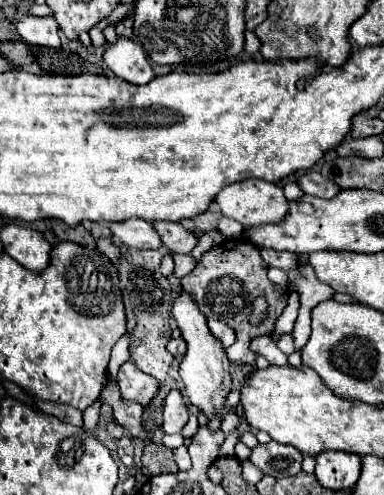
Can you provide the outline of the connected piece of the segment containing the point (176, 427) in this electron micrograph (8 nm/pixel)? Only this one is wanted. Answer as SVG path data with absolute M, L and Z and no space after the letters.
M175 388L165 398L161 428L165 434L181 434L185 424L187 424L187 406L183 402L181 392Z

